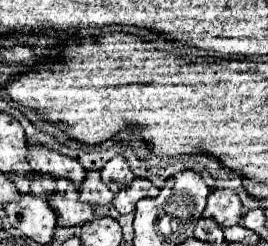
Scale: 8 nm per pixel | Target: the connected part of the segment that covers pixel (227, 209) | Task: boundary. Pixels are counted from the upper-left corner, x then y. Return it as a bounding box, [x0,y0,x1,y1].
[203,190,241,228]

